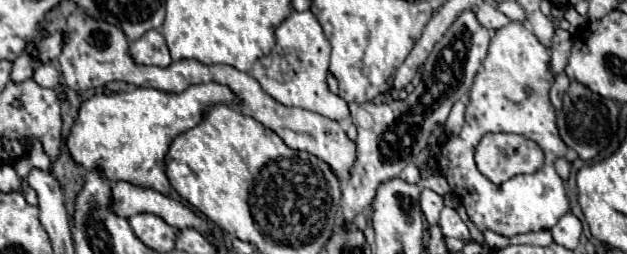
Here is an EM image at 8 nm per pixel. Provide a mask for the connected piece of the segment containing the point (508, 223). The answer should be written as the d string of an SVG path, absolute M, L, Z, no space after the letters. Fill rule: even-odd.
M519 21L501 27L489 45L489 55L475 77L473 91L467 103L465 125L455 137L447 137L441 145L437 163L449 181L451 191L465 205L471 221L481 229L491 229L503 237L541 231L553 227L559 217L569 211L569 201L561 177L553 169L553 161L567 153L555 127L555 109L549 103L553 75L549 71L549 51L539 39ZM485 133L517 133L533 139L545 153L545 165L539 173L517 175L505 183L491 183L475 167L475 147Z

